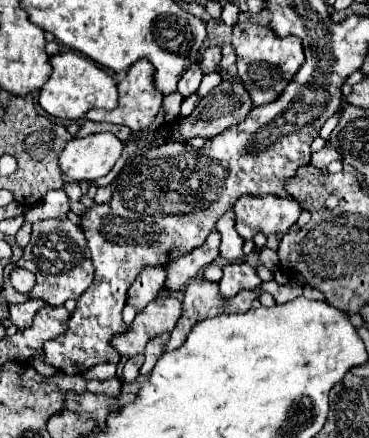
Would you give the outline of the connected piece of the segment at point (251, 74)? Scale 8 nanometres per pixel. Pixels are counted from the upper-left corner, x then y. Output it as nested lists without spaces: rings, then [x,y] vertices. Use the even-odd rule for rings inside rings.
[[[250,21],[236,23],[232,45],[238,55],[238,61],[236,61],[238,77],[242,79],[244,87],[248,89],[254,105],[264,105],[264,103],[274,101],[284,91],[284,85],[288,85],[292,75],[304,63],[302,45],[296,35],[278,37],[270,27],[264,27],[258,23],[250,23]],[[256,63],[268,63],[268,65],[256,65]]]

